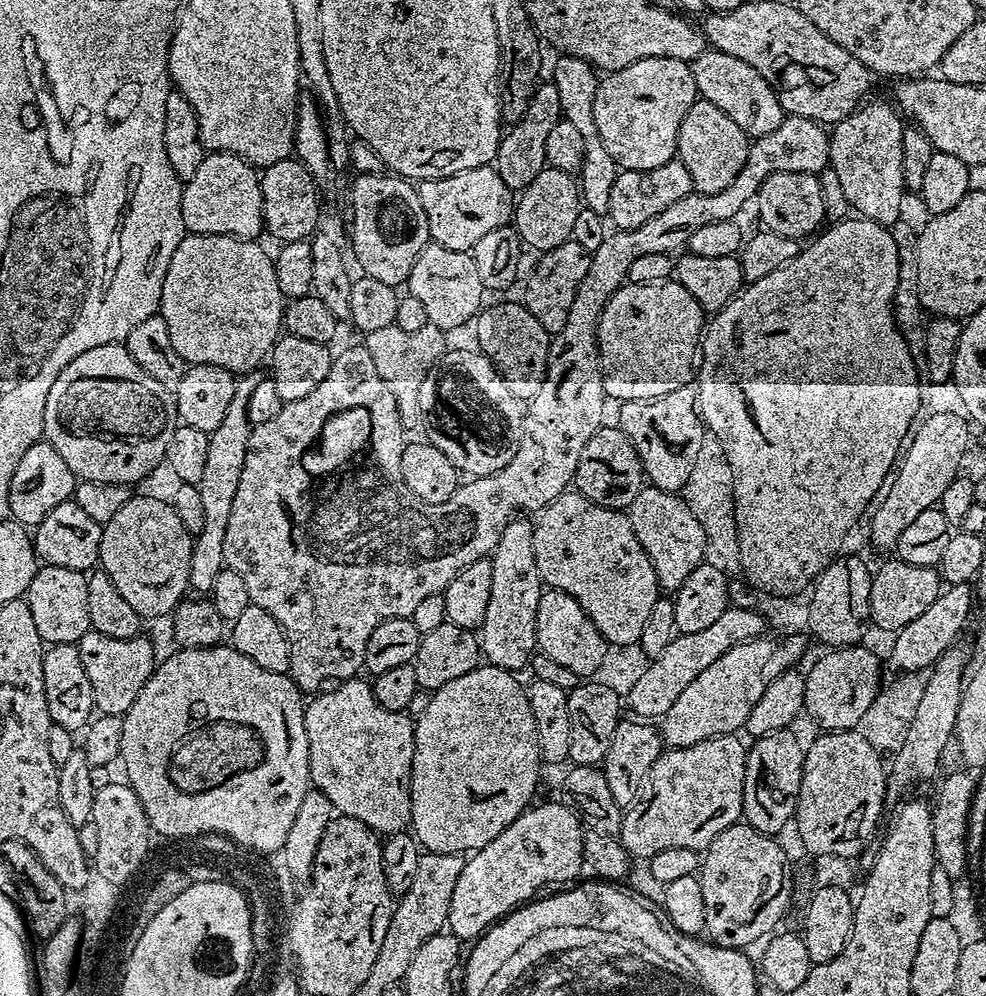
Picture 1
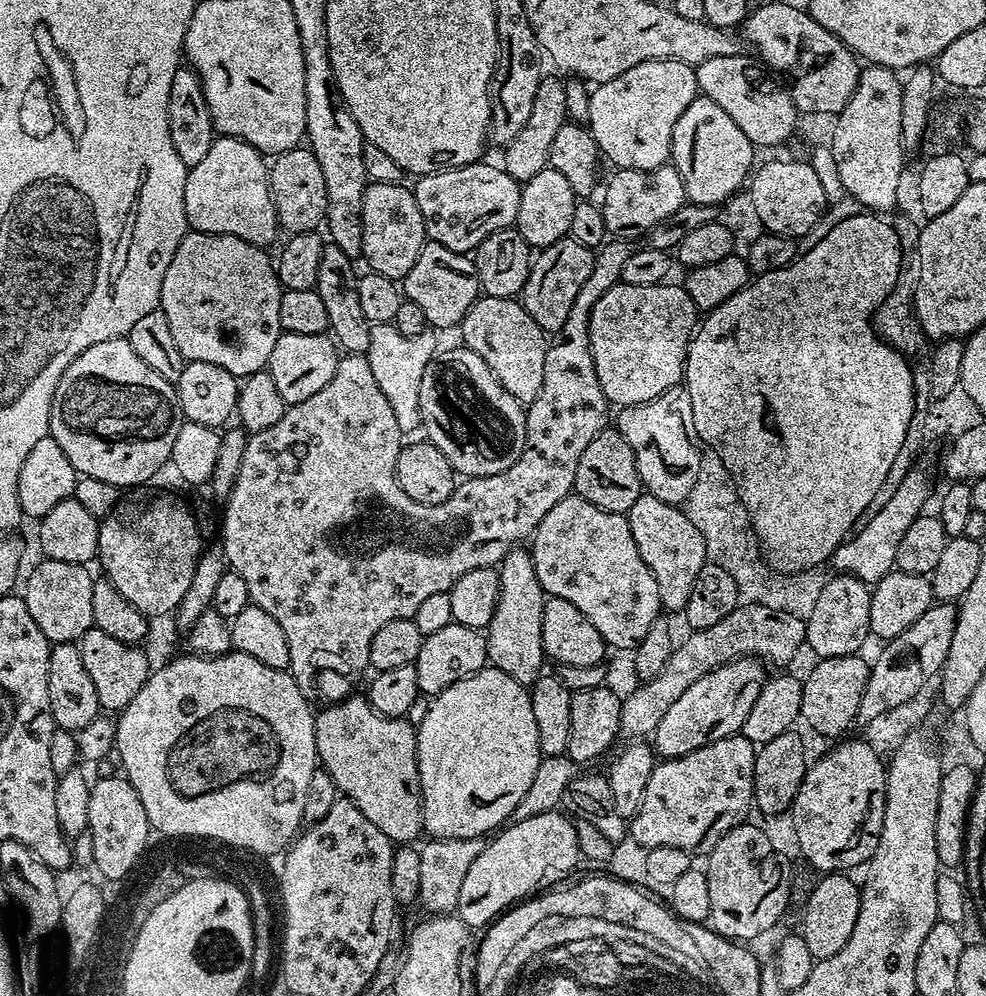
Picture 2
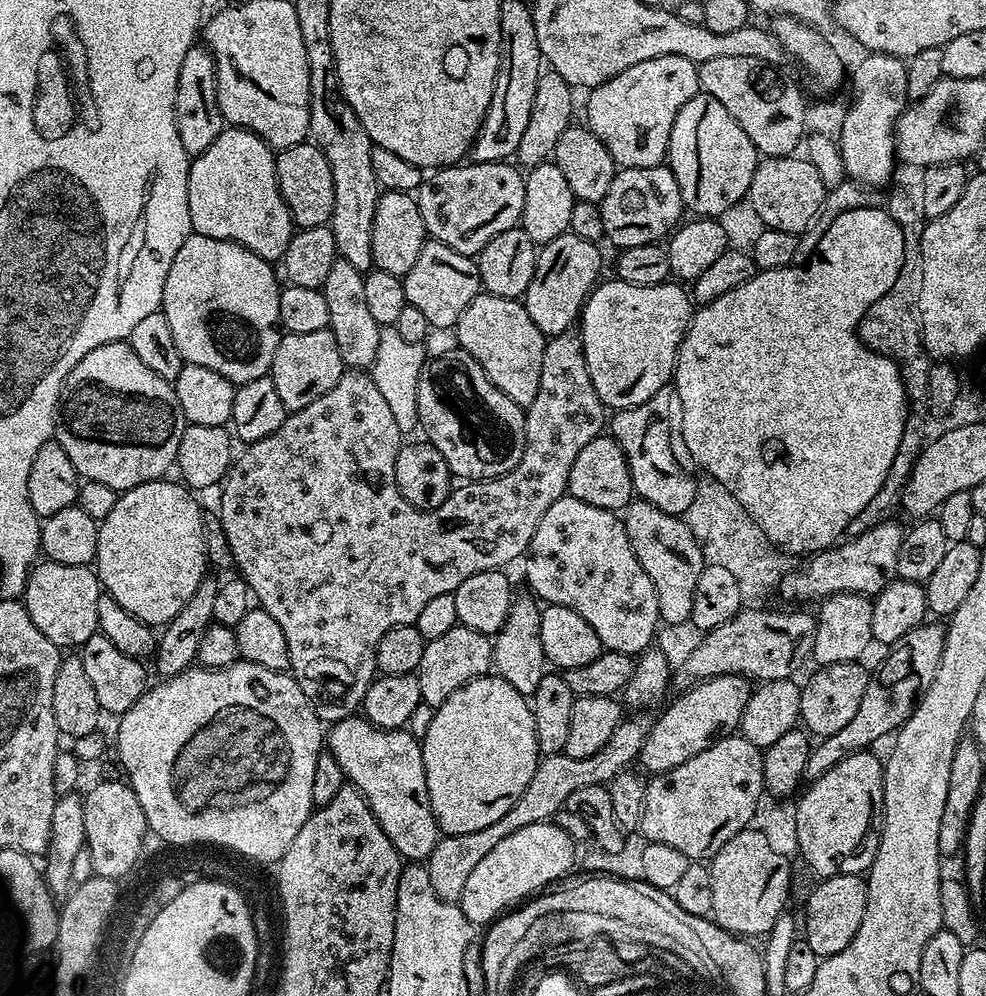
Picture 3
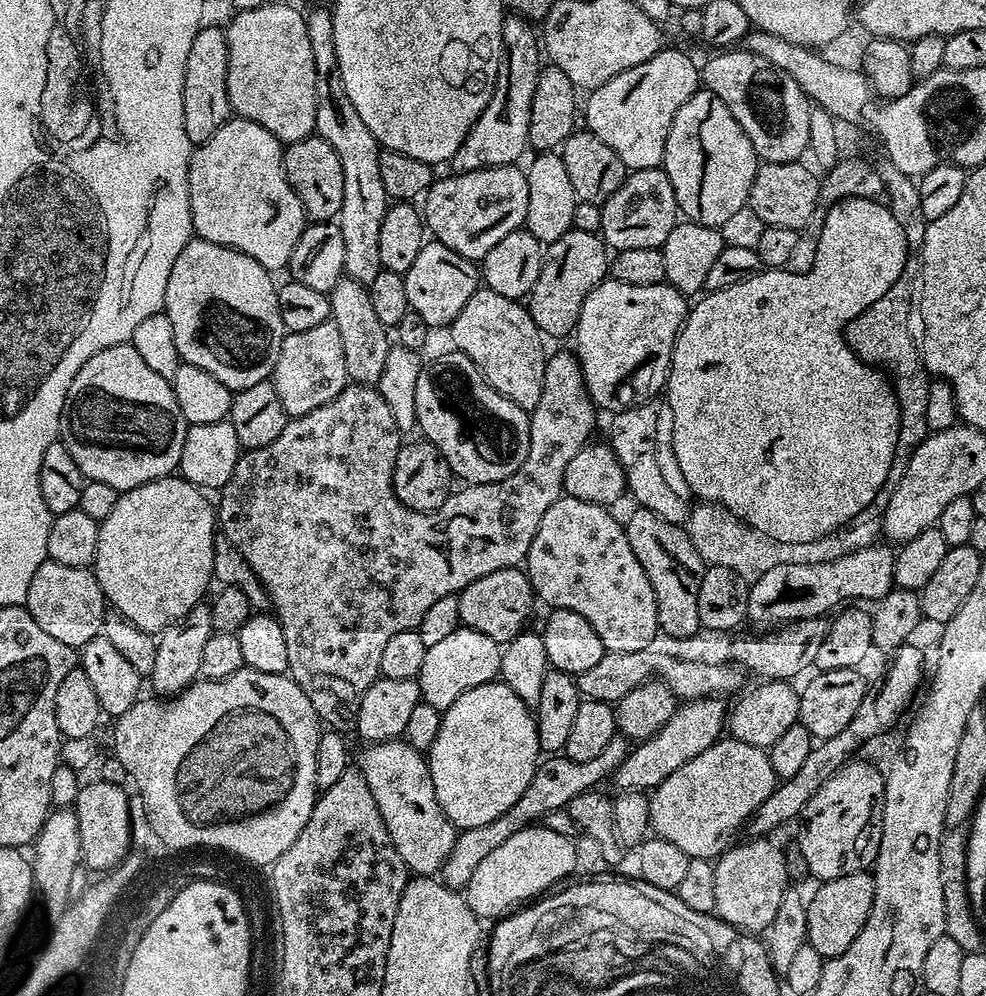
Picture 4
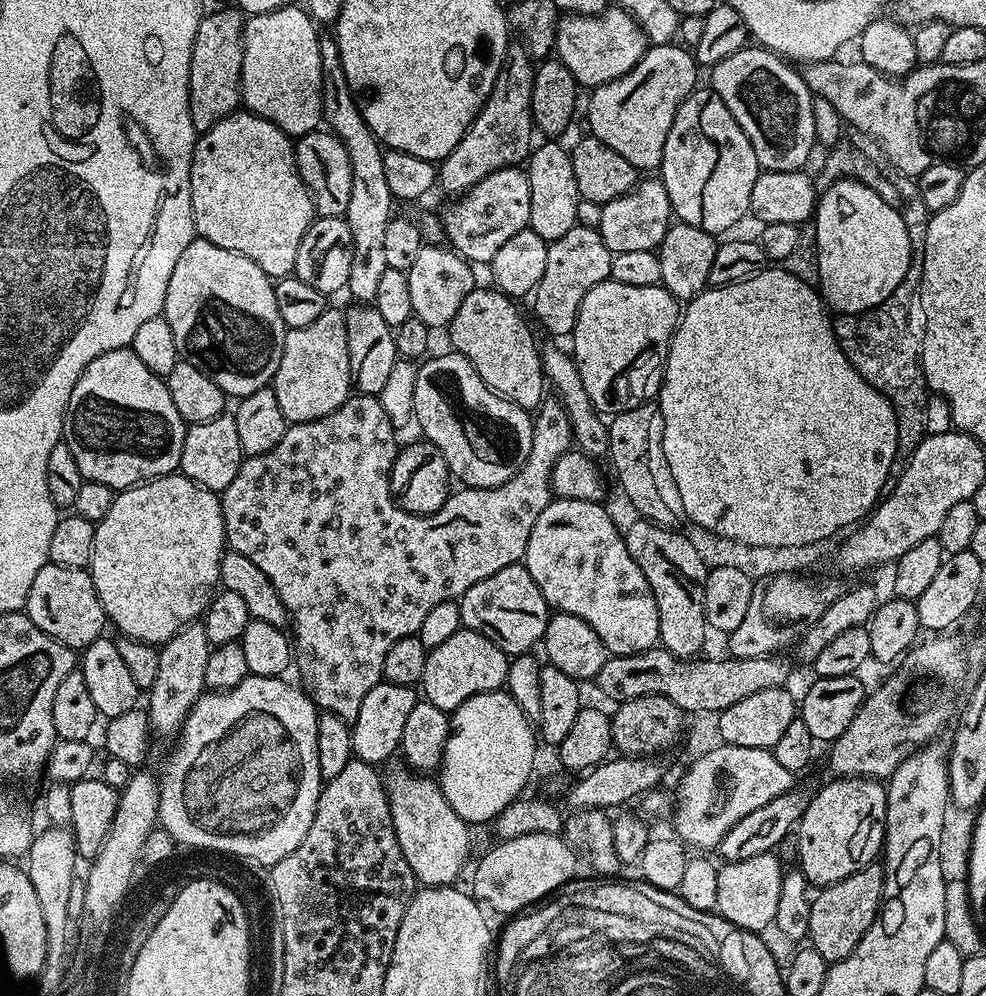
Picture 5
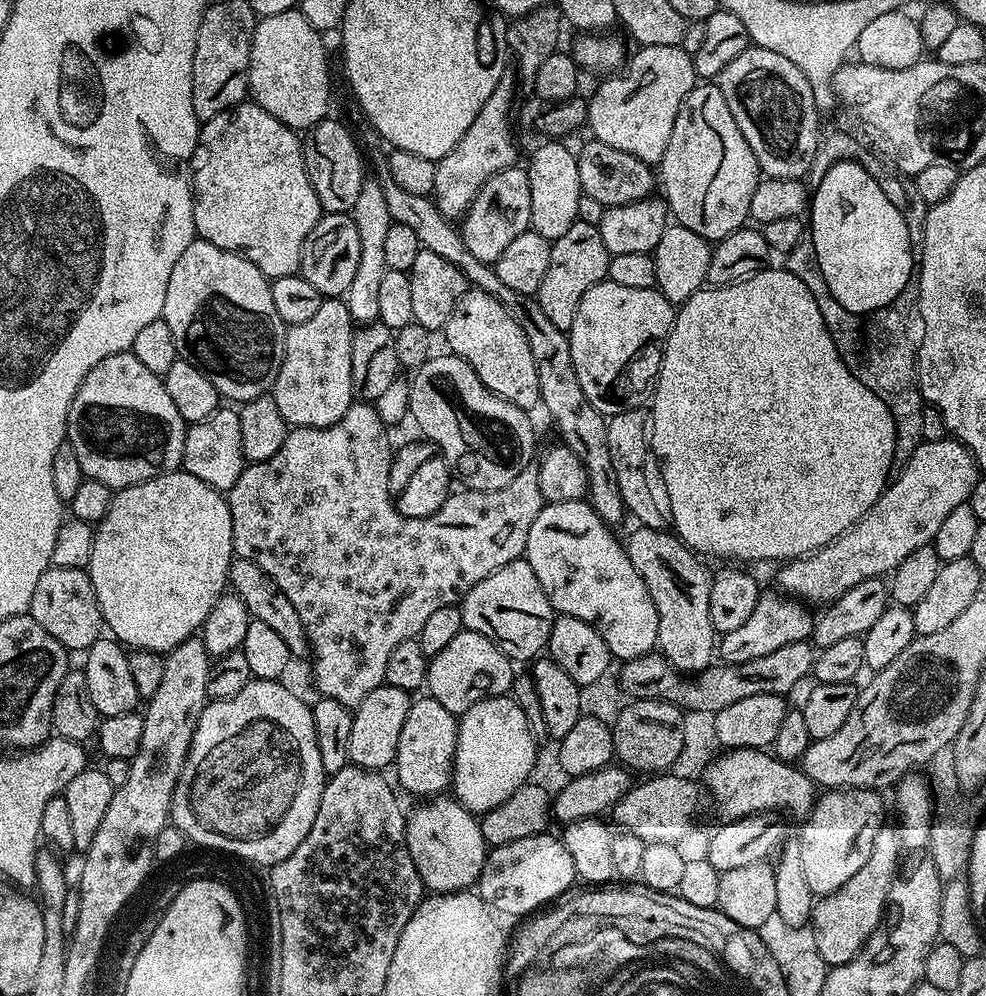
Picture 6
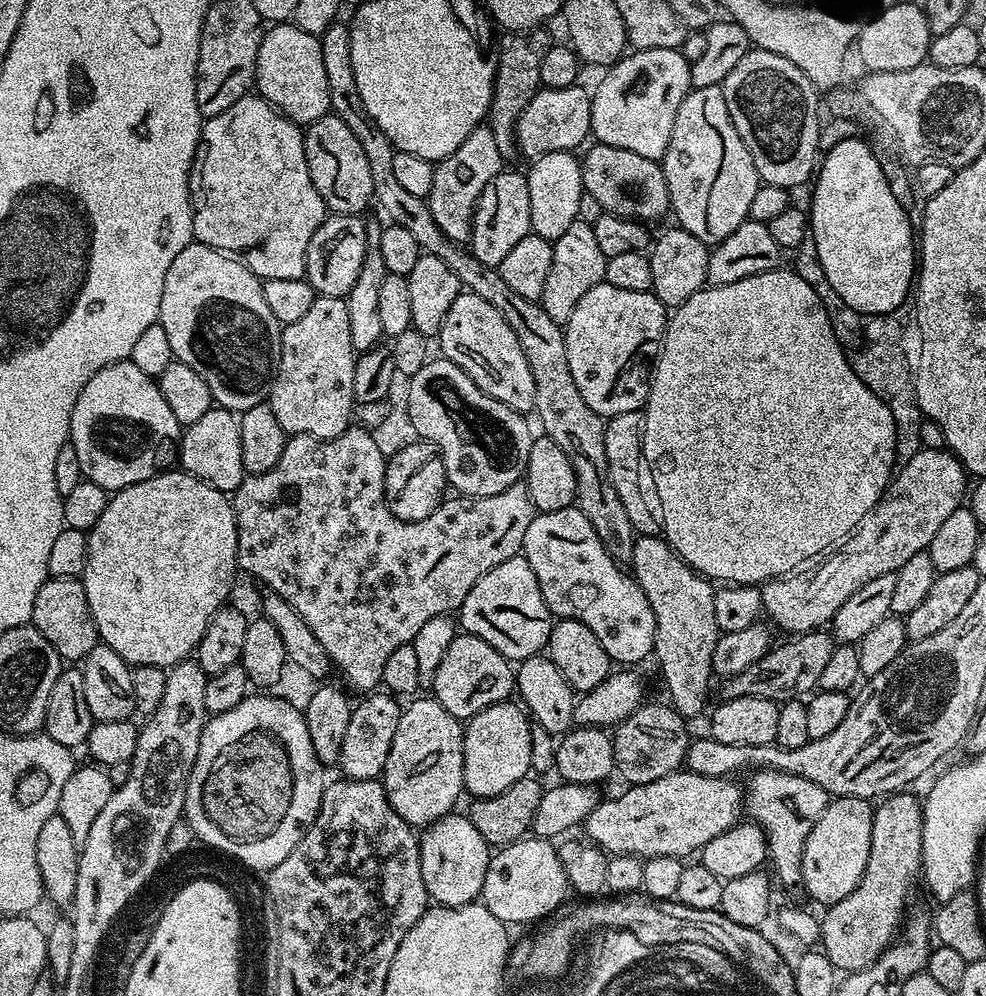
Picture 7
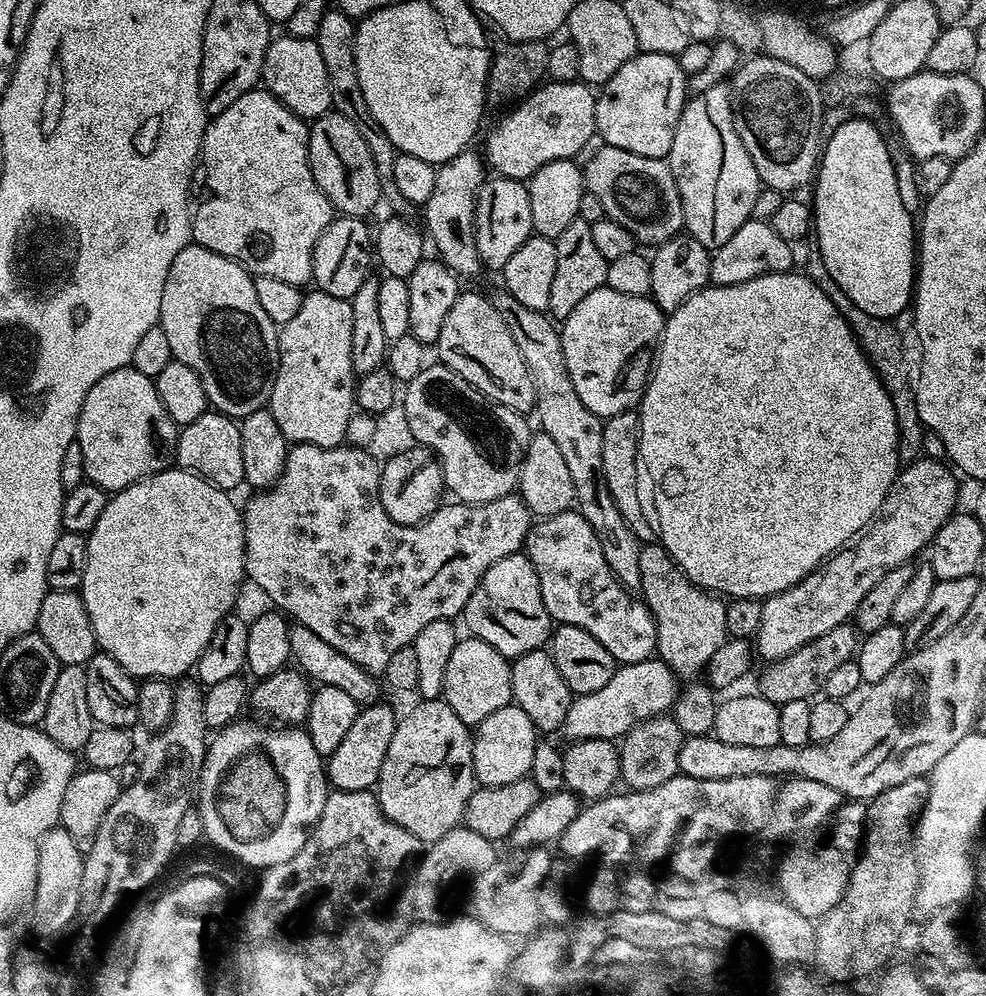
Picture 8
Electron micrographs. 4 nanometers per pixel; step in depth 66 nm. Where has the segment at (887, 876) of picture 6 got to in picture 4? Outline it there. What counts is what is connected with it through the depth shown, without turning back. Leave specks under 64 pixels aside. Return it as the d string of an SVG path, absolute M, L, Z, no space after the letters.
M867 871L846 874L842 878L825 880L820 889L807 901L806 930L807 943L825 958L840 956L854 938L863 930L870 906L874 900L874 882Z

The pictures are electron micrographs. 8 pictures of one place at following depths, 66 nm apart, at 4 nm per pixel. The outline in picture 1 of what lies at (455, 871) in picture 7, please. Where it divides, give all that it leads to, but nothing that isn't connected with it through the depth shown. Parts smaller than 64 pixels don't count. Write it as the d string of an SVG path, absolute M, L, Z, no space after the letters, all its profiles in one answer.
M349 678L335 685L333 692L321 691L307 701L304 710L308 739L308 775L311 783L330 798L339 815L358 818L377 834L405 831L412 823L412 763L416 749L413 717L407 711L391 712L378 702L366 679Z

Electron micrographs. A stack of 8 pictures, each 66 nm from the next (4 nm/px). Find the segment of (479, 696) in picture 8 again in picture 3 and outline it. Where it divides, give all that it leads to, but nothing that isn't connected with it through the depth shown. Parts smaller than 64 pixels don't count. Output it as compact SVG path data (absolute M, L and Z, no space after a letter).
M463 626L446 630L442 638L427 641L422 650L422 662L414 673L420 683L421 701L435 710L442 702L446 702L446 698L450 698L450 694L454 694L454 690L466 686L466 682L489 675L492 667L493 641L485 633Z

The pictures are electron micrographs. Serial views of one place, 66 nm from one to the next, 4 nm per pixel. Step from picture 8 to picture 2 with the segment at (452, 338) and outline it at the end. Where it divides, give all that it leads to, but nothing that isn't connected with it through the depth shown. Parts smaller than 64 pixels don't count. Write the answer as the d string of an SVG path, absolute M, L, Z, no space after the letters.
M481 295L470 306L458 332L464 335L463 347L474 350L474 354L490 366L494 378L502 382L515 400L527 406L538 398L538 390L542 390L542 374L546 374L546 350L550 340L538 322L530 318L519 299Z

